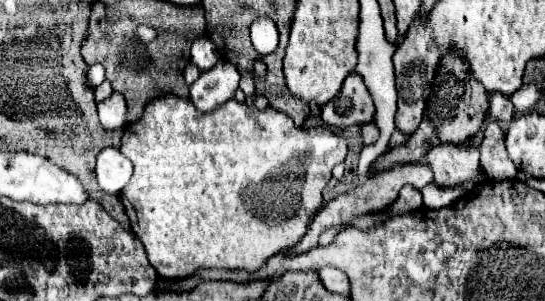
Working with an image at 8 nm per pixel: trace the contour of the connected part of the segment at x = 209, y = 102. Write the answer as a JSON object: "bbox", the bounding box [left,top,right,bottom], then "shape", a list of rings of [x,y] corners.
{"bbox":[190,62,240,112],"shape":[[[218,62],[214,68],[200,74],[200,78],[190,86],[190,100],[202,112],[212,112],[234,98],[238,90],[240,72],[234,64]]]}

